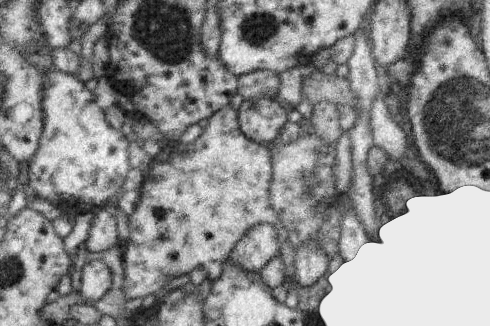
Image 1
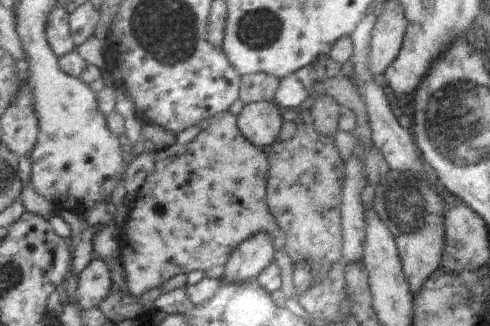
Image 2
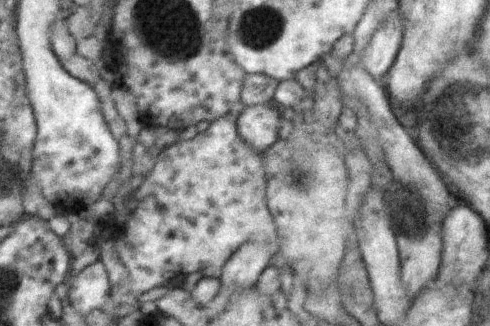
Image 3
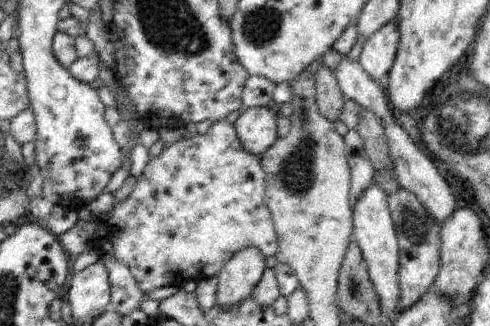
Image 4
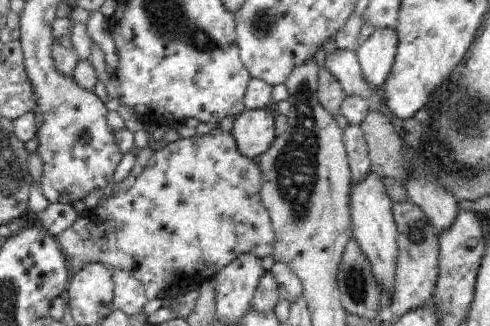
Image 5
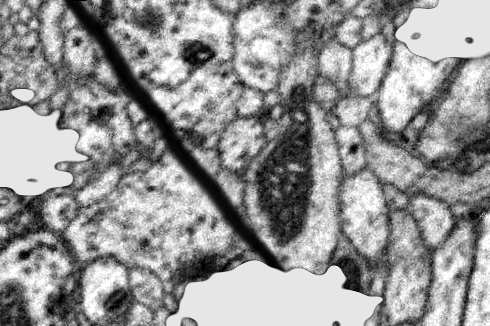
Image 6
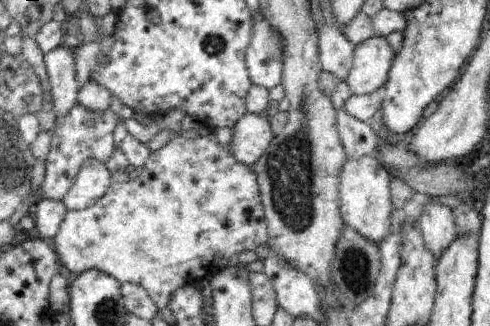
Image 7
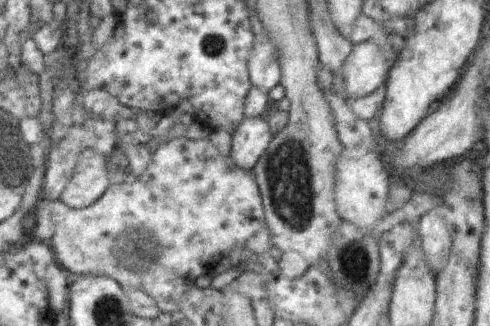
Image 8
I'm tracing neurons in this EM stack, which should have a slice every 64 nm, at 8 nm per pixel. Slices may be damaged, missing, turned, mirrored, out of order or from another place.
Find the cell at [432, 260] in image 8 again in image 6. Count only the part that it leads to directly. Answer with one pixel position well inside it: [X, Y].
[435, 221]

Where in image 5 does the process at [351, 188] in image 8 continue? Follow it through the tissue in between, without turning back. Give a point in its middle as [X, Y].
[374, 227]

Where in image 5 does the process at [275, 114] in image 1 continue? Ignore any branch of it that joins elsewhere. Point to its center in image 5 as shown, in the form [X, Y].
[255, 132]

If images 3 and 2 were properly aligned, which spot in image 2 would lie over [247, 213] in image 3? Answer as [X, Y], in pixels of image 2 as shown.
[247, 213]

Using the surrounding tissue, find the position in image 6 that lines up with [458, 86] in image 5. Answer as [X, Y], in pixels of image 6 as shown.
[452, 91]

